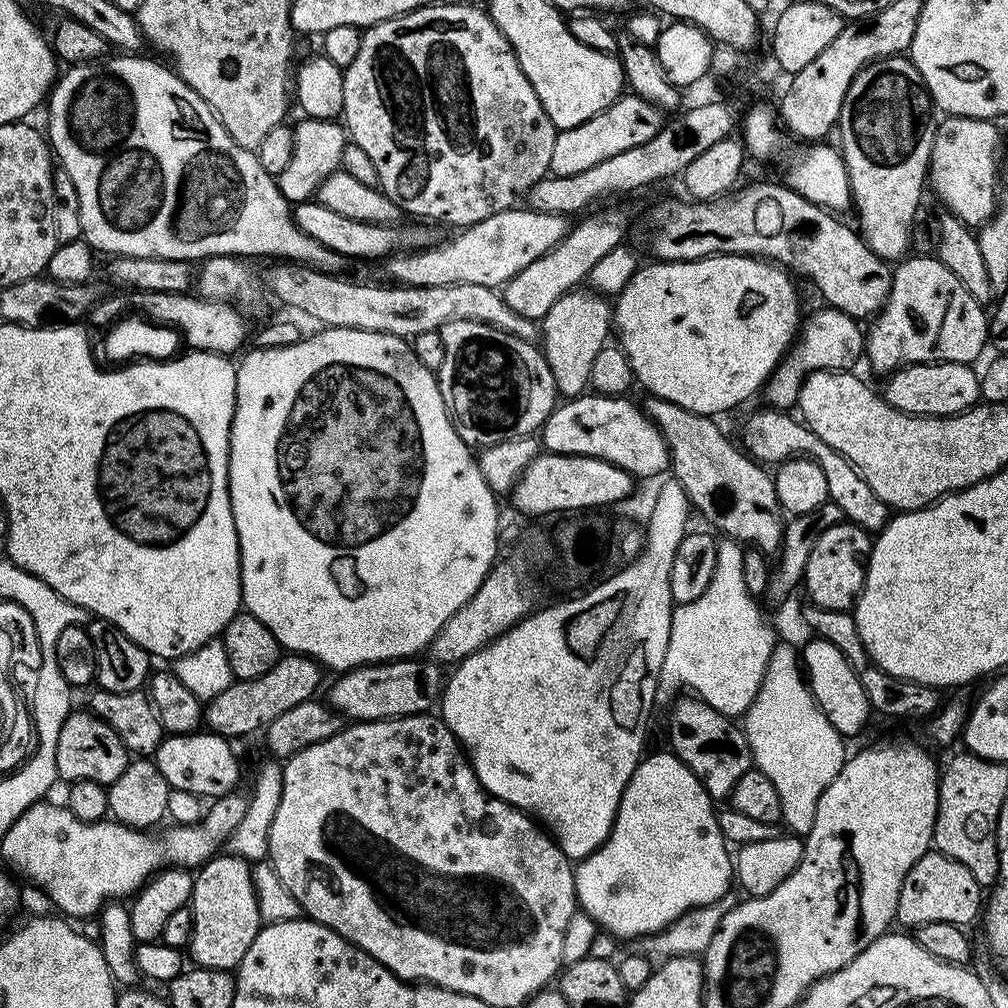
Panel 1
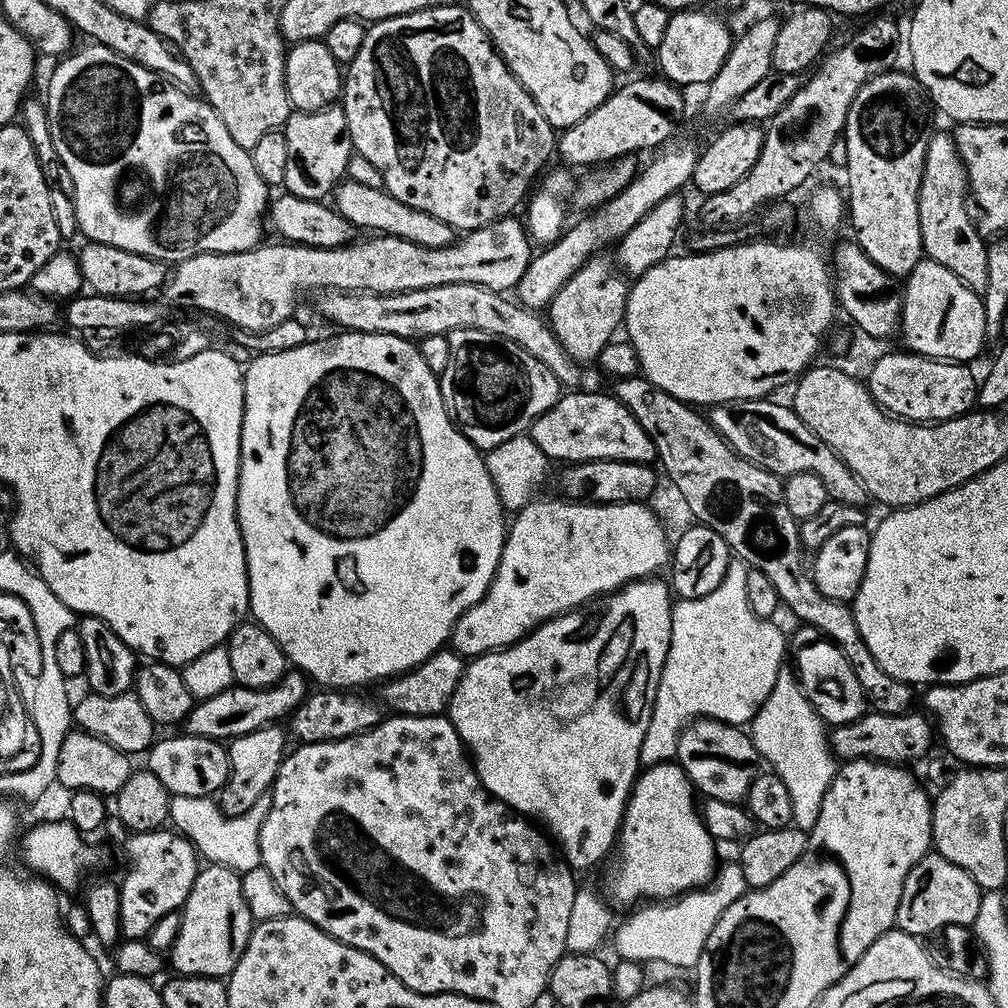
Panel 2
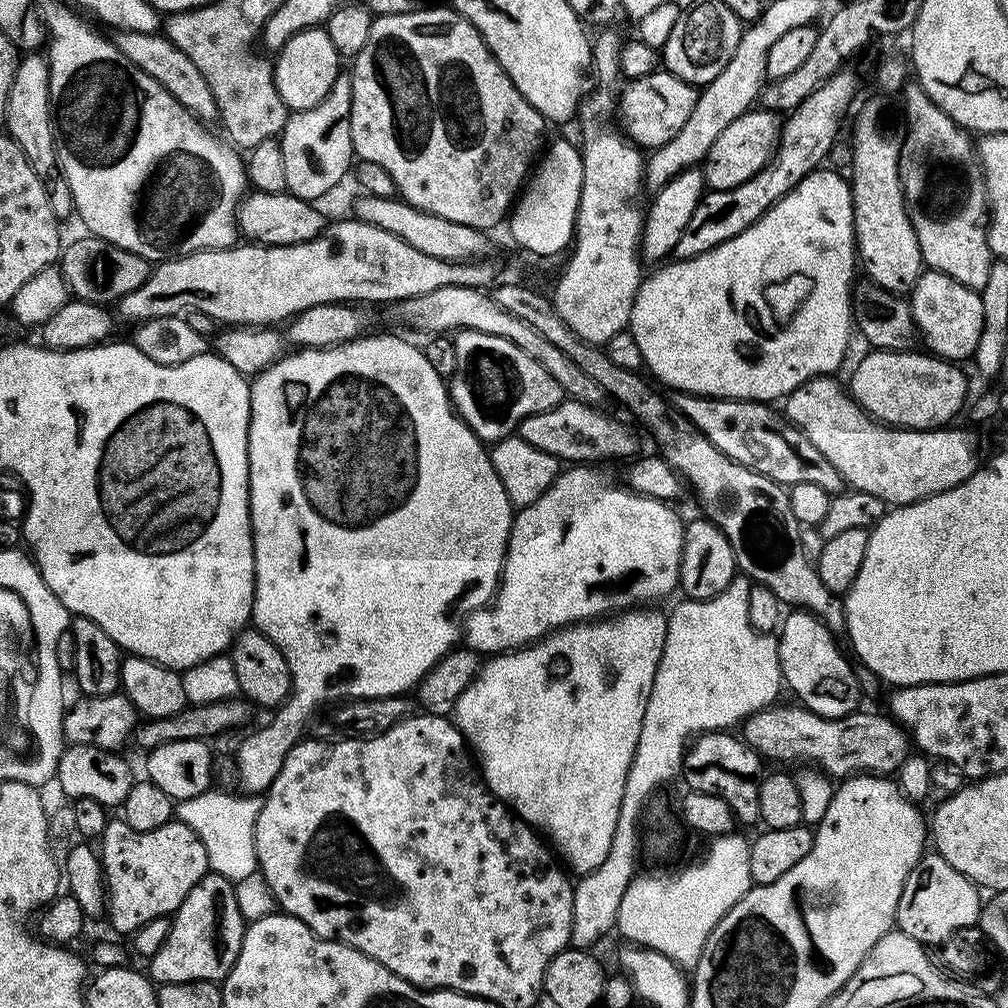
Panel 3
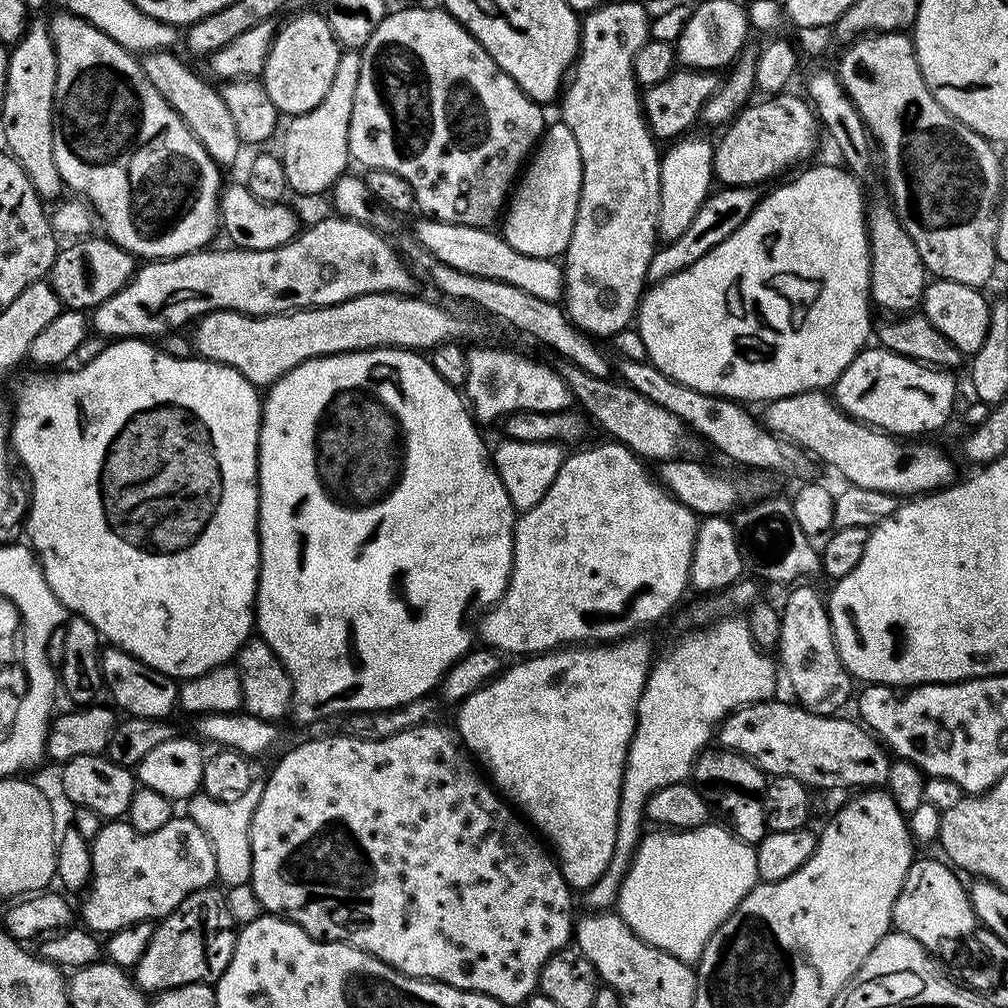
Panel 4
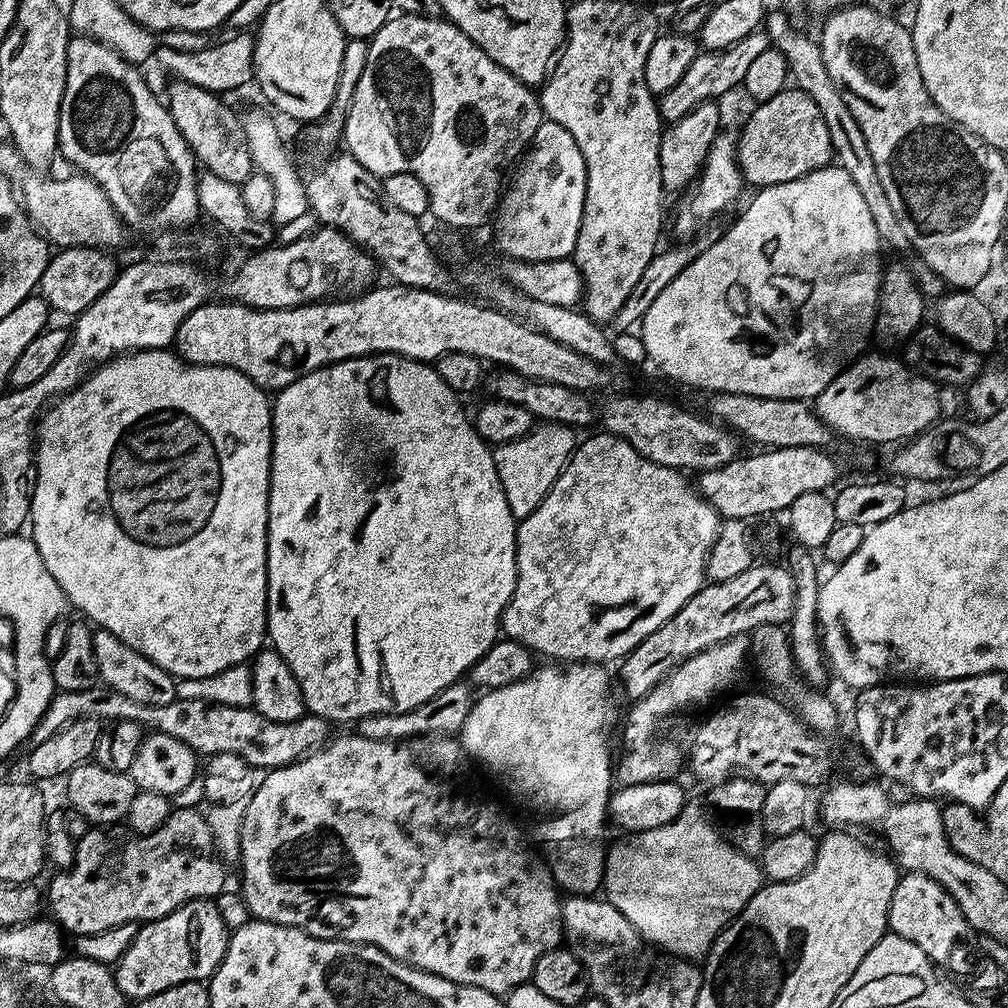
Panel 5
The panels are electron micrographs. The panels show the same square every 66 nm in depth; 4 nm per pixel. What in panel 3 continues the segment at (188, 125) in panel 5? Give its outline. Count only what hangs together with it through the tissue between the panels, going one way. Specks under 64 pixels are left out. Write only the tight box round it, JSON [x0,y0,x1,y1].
[114,31,217,122]

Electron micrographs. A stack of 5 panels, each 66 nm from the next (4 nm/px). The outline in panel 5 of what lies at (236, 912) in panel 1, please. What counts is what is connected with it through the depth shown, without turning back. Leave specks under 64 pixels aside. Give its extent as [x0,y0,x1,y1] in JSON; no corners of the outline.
[114,898,230,1002]

